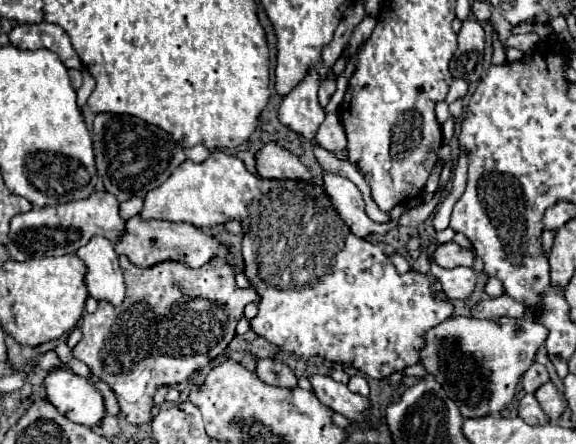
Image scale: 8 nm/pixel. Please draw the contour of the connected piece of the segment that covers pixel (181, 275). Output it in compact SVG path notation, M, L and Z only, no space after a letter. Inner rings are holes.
M121 257L119 263L127 283L125 301L119 307L107 305L107 301L99 301L99 309L83 317L83 337L75 345L73 355L83 361L93 371L93 375L109 383L127 421L141 425L151 421L155 389L159 385L175 385L189 379L191 373L209 365L217 355L221 355L233 339L237 321L243 317L243 307L247 303L259 301L259 295L253 287L237 287L233 269L225 261L211 261L211 265L203 269L187 269L187 265L173 261L153 265L151 269L141 269L131 265L127 257Z

